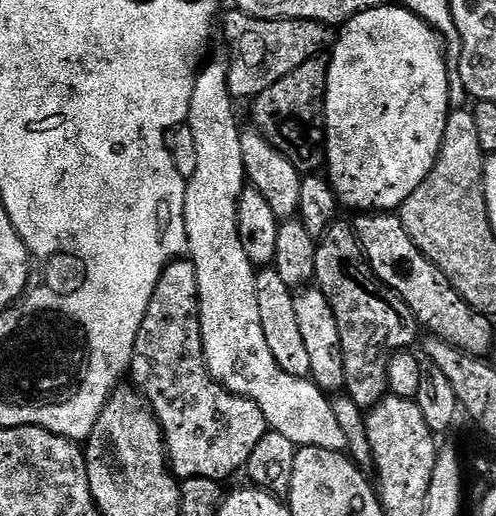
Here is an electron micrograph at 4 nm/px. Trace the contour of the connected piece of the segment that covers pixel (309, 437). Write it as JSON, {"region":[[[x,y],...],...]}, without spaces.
{"region":[[[223,63],[209,64],[198,71],[197,81],[193,87],[191,94],[191,106],[189,107],[189,119],[187,127],[191,130],[191,138],[195,142],[195,170],[187,177],[185,186],[185,205],[183,206],[183,214],[185,215],[185,229],[187,230],[187,238],[189,239],[188,259],[193,261],[195,266],[195,274],[197,275],[197,314],[199,316],[199,326],[201,327],[201,342],[203,344],[203,354],[205,355],[205,369],[209,371],[209,376],[215,382],[219,382],[234,396],[242,396],[251,402],[255,402],[259,406],[259,410],[263,410],[265,420],[268,422],[270,429],[279,434],[283,434],[283,438],[291,438],[291,442],[303,448],[322,448],[323,450],[331,450],[332,452],[345,452],[345,439],[343,438],[343,429],[339,426],[339,421],[335,418],[335,410],[333,409],[330,397],[322,392],[312,380],[306,378],[300,380],[294,376],[288,376],[283,369],[275,362],[275,358],[271,358],[271,350],[267,347],[267,338],[263,338],[263,322],[259,322],[259,302],[255,302],[255,278],[257,272],[255,266],[247,258],[247,254],[243,254],[243,242],[239,242],[239,226],[237,225],[237,202],[241,197],[241,191],[247,186],[247,177],[245,175],[245,167],[243,166],[243,150],[241,149],[242,125],[237,125],[237,112],[233,109],[235,105],[234,96],[229,93],[229,69]]]}

